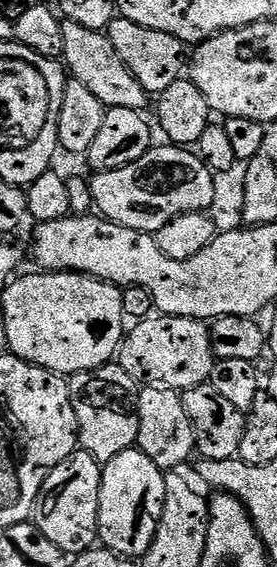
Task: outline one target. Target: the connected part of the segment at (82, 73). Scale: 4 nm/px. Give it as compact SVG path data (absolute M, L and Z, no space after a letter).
M64 21L62 61L70 77L85 84L85 88L89 88L89 92L93 92L93 96L97 96L97 100L101 100L105 108L133 108L140 112L146 111L149 96L145 88L141 88L141 84L137 84L129 68L125 68L125 60L117 56L117 48L113 48L104 31L81 28L81 24Z

